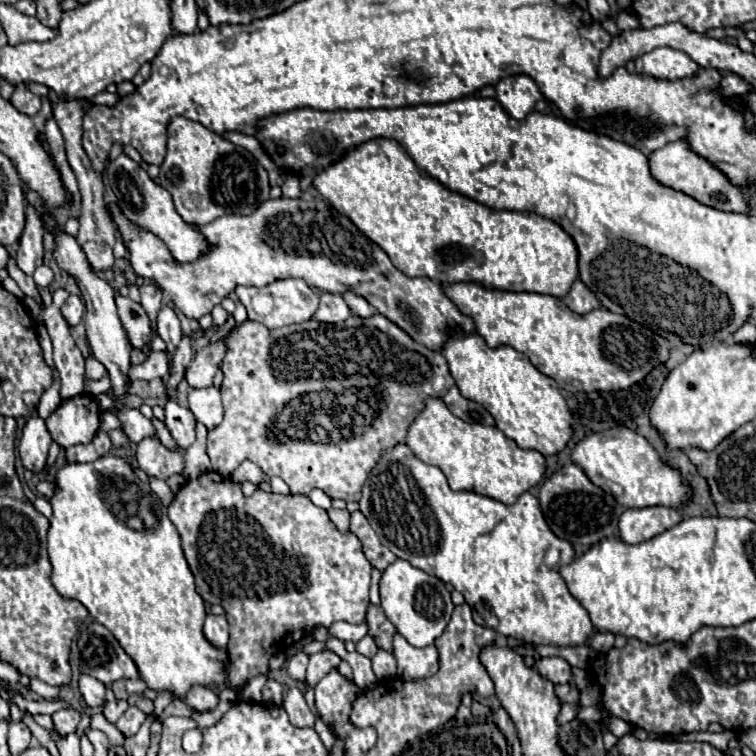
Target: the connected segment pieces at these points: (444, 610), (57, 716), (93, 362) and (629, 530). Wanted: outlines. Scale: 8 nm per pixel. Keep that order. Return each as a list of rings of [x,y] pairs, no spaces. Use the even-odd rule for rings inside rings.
[[[397,560],[381,574],[379,592],[385,616],[397,628],[397,632],[415,648],[431,646],[451,622],[453,602],[445,584],[439,578],[411,566],[407,560]]]
[[[63,708],[63,710],[57,710],[53,714],[53,722],[55,722],[55,730],[59,734],[69,734],[69,732],[75,732],[79,722],[81,722],[83,714],[77,712],[75,708]]]
[[[87,356],[87,368],[85,368],[85,376],[91,380],[99,380],[103,376],[107,376],[107,370],[103,368],[103,364],[95,358],[95,356]]]
[[[651,506],[651,508],[629,508],[619,518],[621,540],[627,544],[639,544],[673,528],[683,520],[683,514],[675,508]]]

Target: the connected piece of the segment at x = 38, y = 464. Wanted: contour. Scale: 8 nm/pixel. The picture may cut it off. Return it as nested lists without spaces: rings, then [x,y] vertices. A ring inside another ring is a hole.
[[[29,416],[19,440],[19,456],[23,466],[31,472],[41,472],[47,462],[51,442],[53,440],[45,428],[45,420],[39,416]]]

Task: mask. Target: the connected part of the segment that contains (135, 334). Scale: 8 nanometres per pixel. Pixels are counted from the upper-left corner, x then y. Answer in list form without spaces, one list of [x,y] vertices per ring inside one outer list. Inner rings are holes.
[[[117,296],[115,302],[117,302],[119,318],[121,318],[121,324],[125,328],[129,344],[137,350],[149,352],[149,344],[151,344],[155,334],[153,334],[151,320],[149,320],[147,312],[143,310],[143,306],[133,302],[131,298],[123,298],[123,296]]]

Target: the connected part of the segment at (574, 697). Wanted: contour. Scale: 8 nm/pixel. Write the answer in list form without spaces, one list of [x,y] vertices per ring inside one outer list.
[[[563,684],[563,686],[557,686],[555,688],[557,696],[561,702],[579,702],[579,690],[571,684]]]

